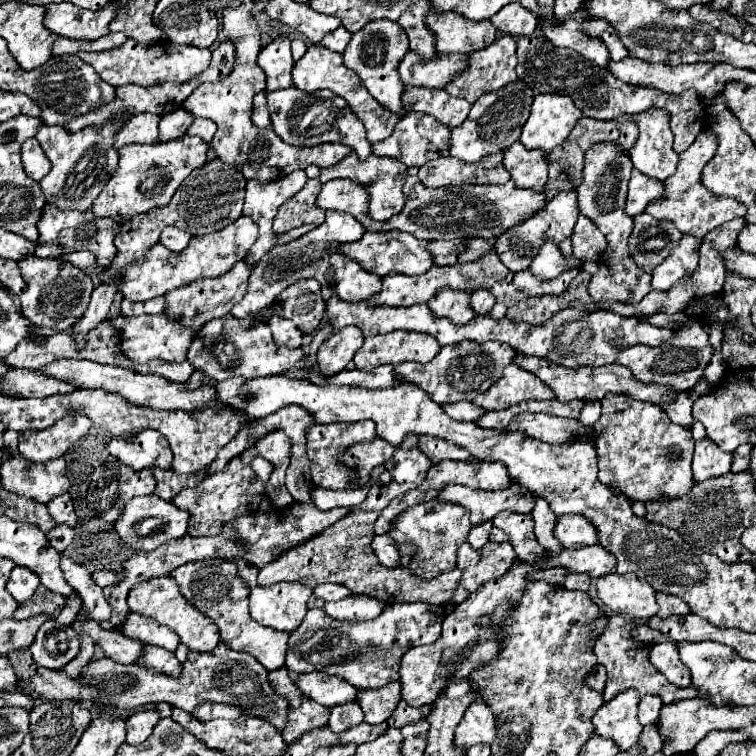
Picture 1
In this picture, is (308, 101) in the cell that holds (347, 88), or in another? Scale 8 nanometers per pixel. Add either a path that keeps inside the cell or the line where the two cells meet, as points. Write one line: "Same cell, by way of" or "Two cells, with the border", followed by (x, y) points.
Two cells, with the border (293, 85), (296, 88), (303, 90), (304, 92), (315, 92), (323, 89), (331, 90), (332, 92), (334, 92), (334, 94), (341, 96), (343, 102)

